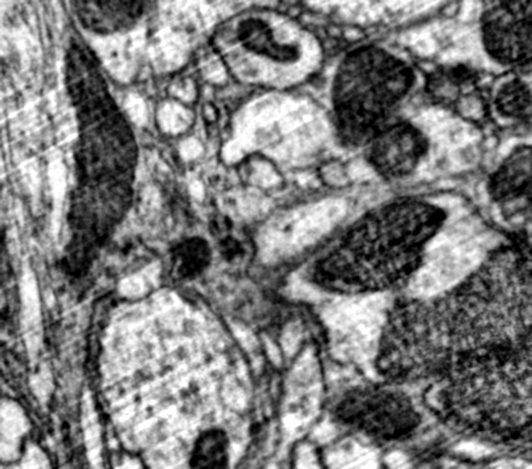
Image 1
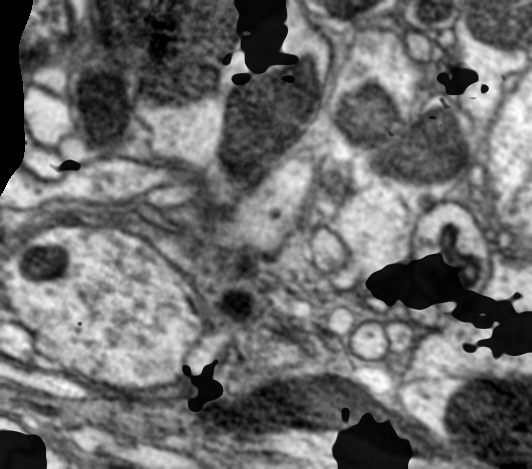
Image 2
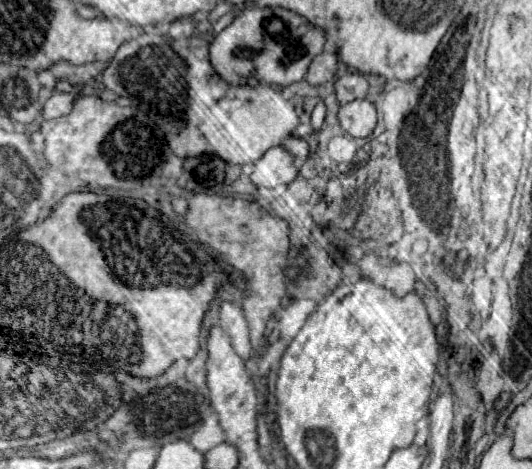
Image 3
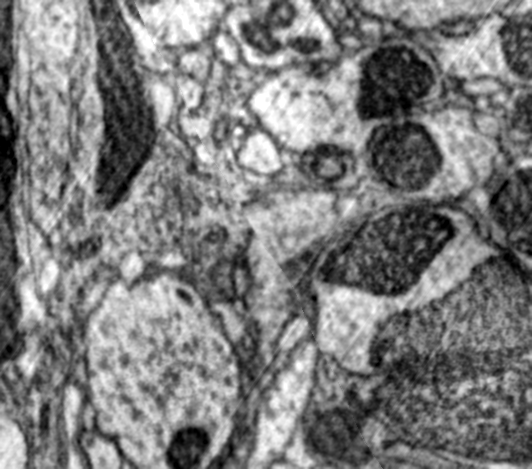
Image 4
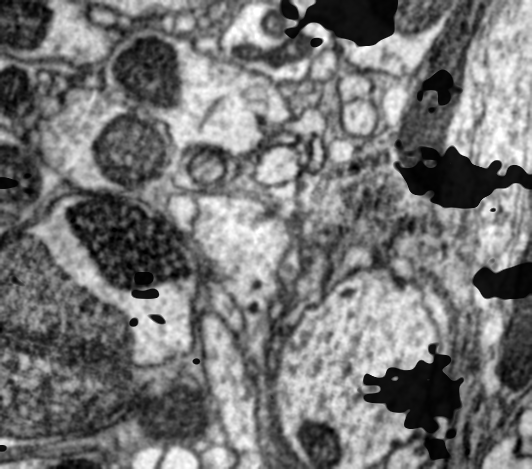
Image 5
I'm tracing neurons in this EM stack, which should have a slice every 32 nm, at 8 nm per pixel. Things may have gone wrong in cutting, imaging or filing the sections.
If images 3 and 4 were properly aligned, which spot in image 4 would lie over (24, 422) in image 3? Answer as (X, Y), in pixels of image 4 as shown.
(473, 441)

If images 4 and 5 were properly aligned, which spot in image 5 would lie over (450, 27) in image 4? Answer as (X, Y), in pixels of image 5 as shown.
(104, 15)

